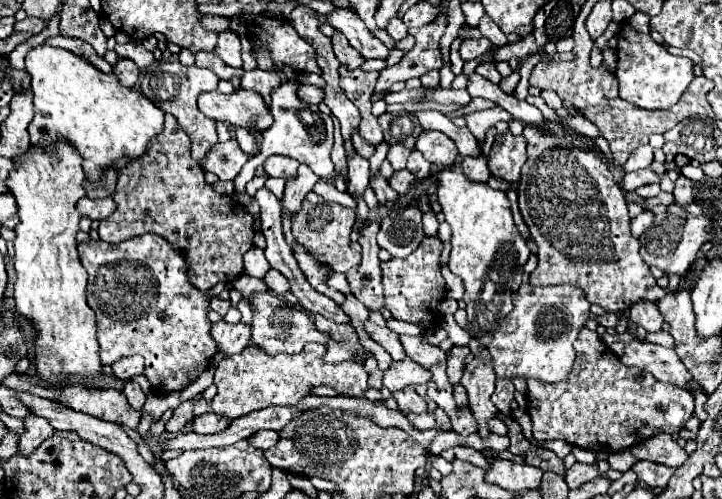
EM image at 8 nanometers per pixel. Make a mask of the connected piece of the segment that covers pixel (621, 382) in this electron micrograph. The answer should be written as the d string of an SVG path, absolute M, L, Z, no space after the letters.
M581 329L575 347L575 365L565 381L541 383L537 379L527 379L527 413L533 421L533 437L537 441L563 439L573 447L583 447L589 451L619 453L645 439L661 433L677 433L683 429L685 421L693 415L693 395L677 385L659 383L651 373L637 367L627 367L619 357L597 337L595 331Z

